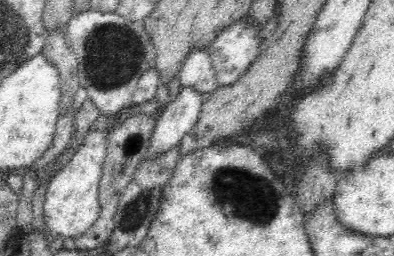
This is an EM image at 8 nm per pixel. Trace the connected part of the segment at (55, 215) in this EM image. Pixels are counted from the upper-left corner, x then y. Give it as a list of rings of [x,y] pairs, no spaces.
[[[111,126],[105,129],[91,130],[88,132],[81,145],[77,147],[69,163],[60,169],[49,181],[43,204],[44,222],[50,233],[62,235],[64,239],[77,240],[80,235],[91,228],[99,217],[99,179],[103,171],[107,135]]]

